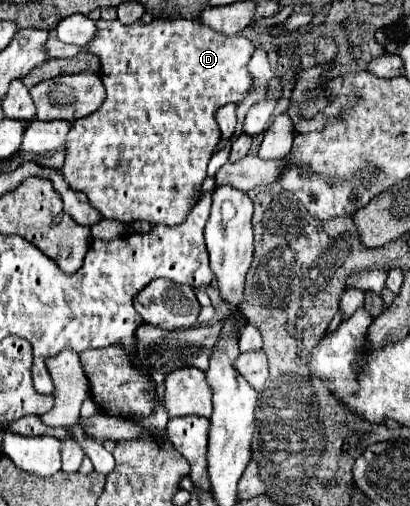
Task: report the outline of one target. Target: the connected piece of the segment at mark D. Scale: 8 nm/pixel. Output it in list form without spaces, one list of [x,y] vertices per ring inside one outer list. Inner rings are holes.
[[[98,19],[98,37],[88,45],[88,49],[100,57],[100,79],[104,83],[106,89],[106,99],[102,103],[102,107],[94,113],[90,113],[88,117],[78,119],[66,139],[66,163],[62,167],[62,175],[66,177],[66,181],[72,185],[72,189],[82,191],[88,195],[92,207],[96,207],[102,217],[106,219],[116,219],[122,223],[132,223],[132,221],[148,221],[150,225],[180,225],[184,221],[184,217],[190,213],[190,209],[196,205],[196,197],[200,195],[200,185],[206,179],[206,165],[220,141],[220,131],[216,129],[216,119],[214,113],[224,107],[226,103],[234,103],[234,101],[242,101],[244,95],[250,91],[252,87],[252,77],[246,69],[248,59],[252,57],[255,47],[244,35],[222,35],[212,31],[206,25],[200,25],[198,19],[188,21],[188,19],[154,19],[152,23],[142,23],[136,21],[132,25],[122,25],[118,19],[114,21],[104,21]]]

